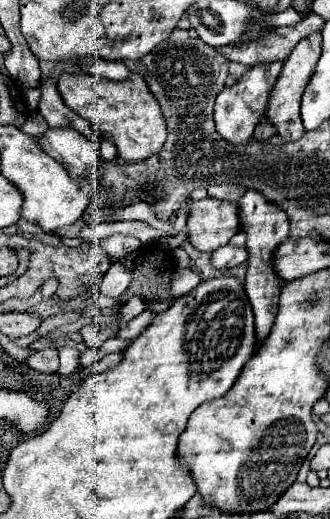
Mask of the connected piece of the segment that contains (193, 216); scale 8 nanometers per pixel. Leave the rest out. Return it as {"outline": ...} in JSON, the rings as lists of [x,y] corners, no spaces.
{"outline":[[[205,197],[201,201],[187,199],[189,213],[187,213],[187,229],[189,229],[189,243],[193,243],[199,251],[215,251],[229,243],[229,239],[239,231],[239,213],[235,211],[235,203],[219,201]]]}

